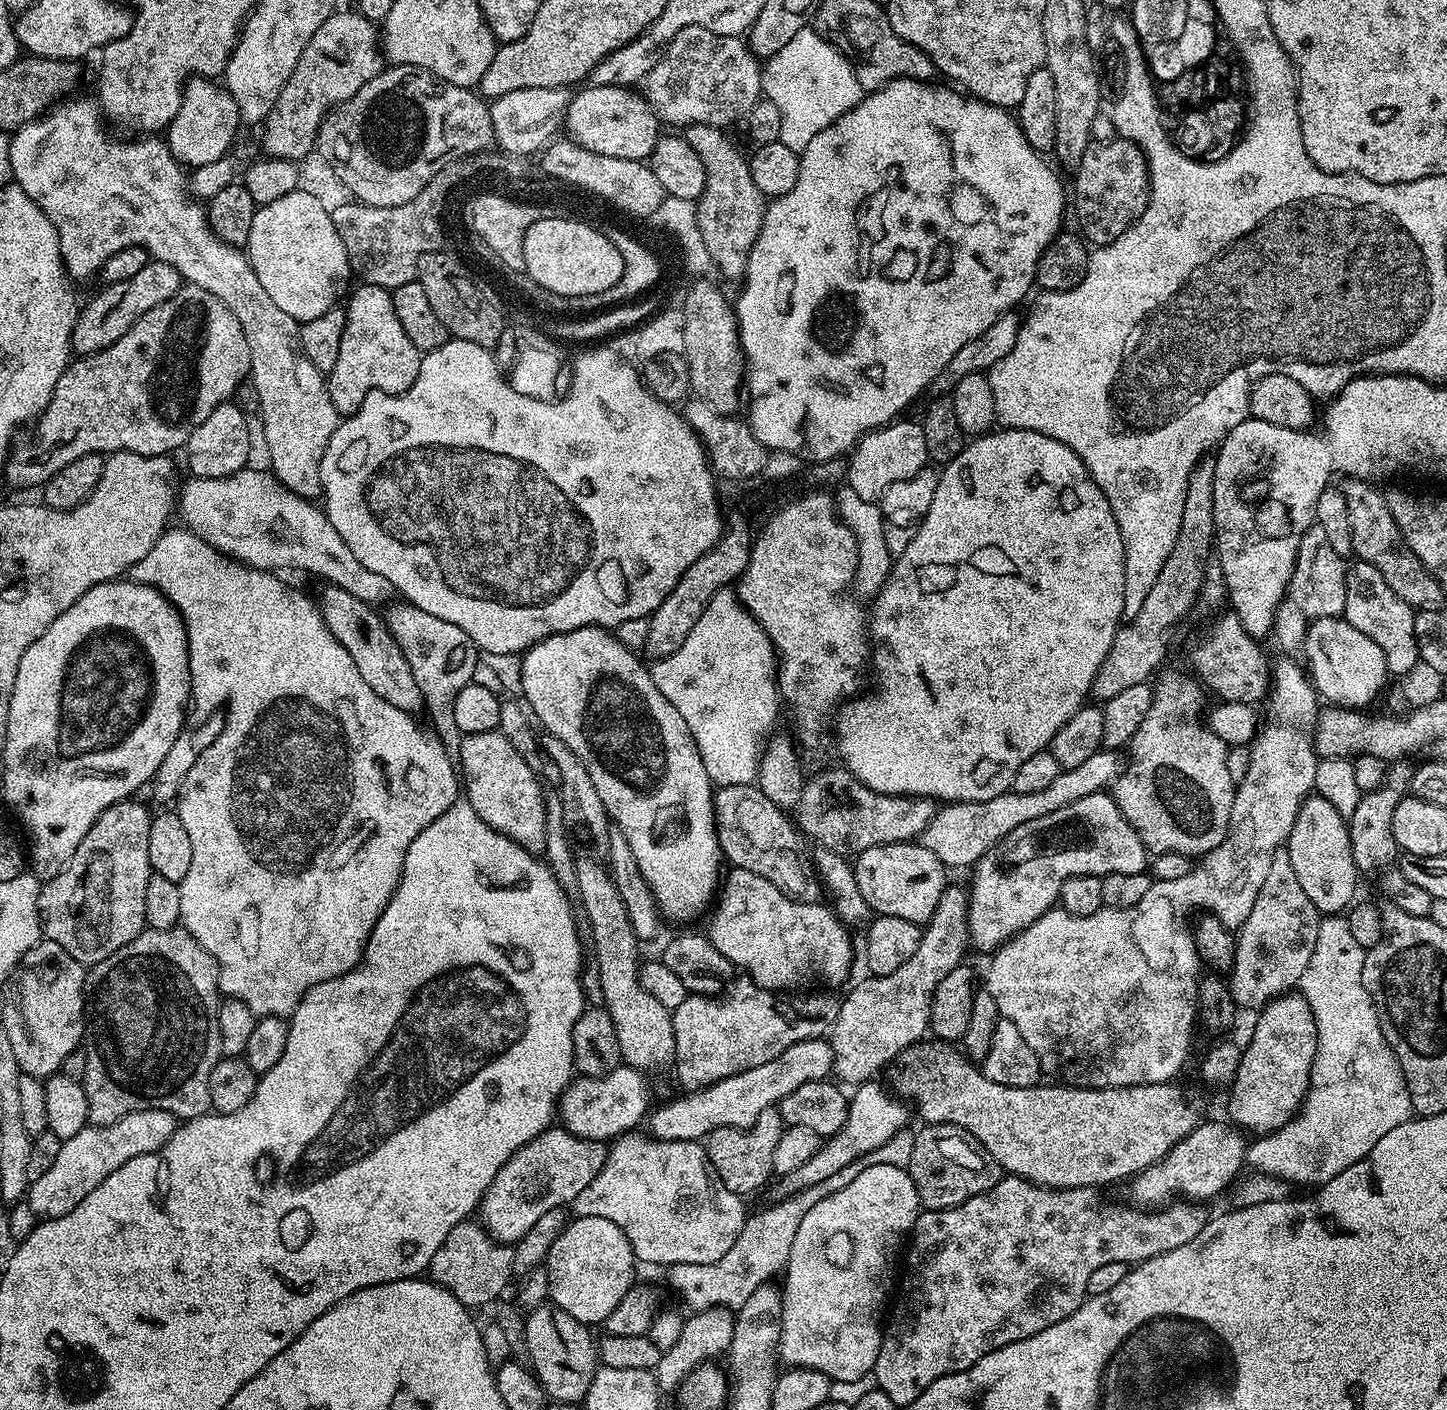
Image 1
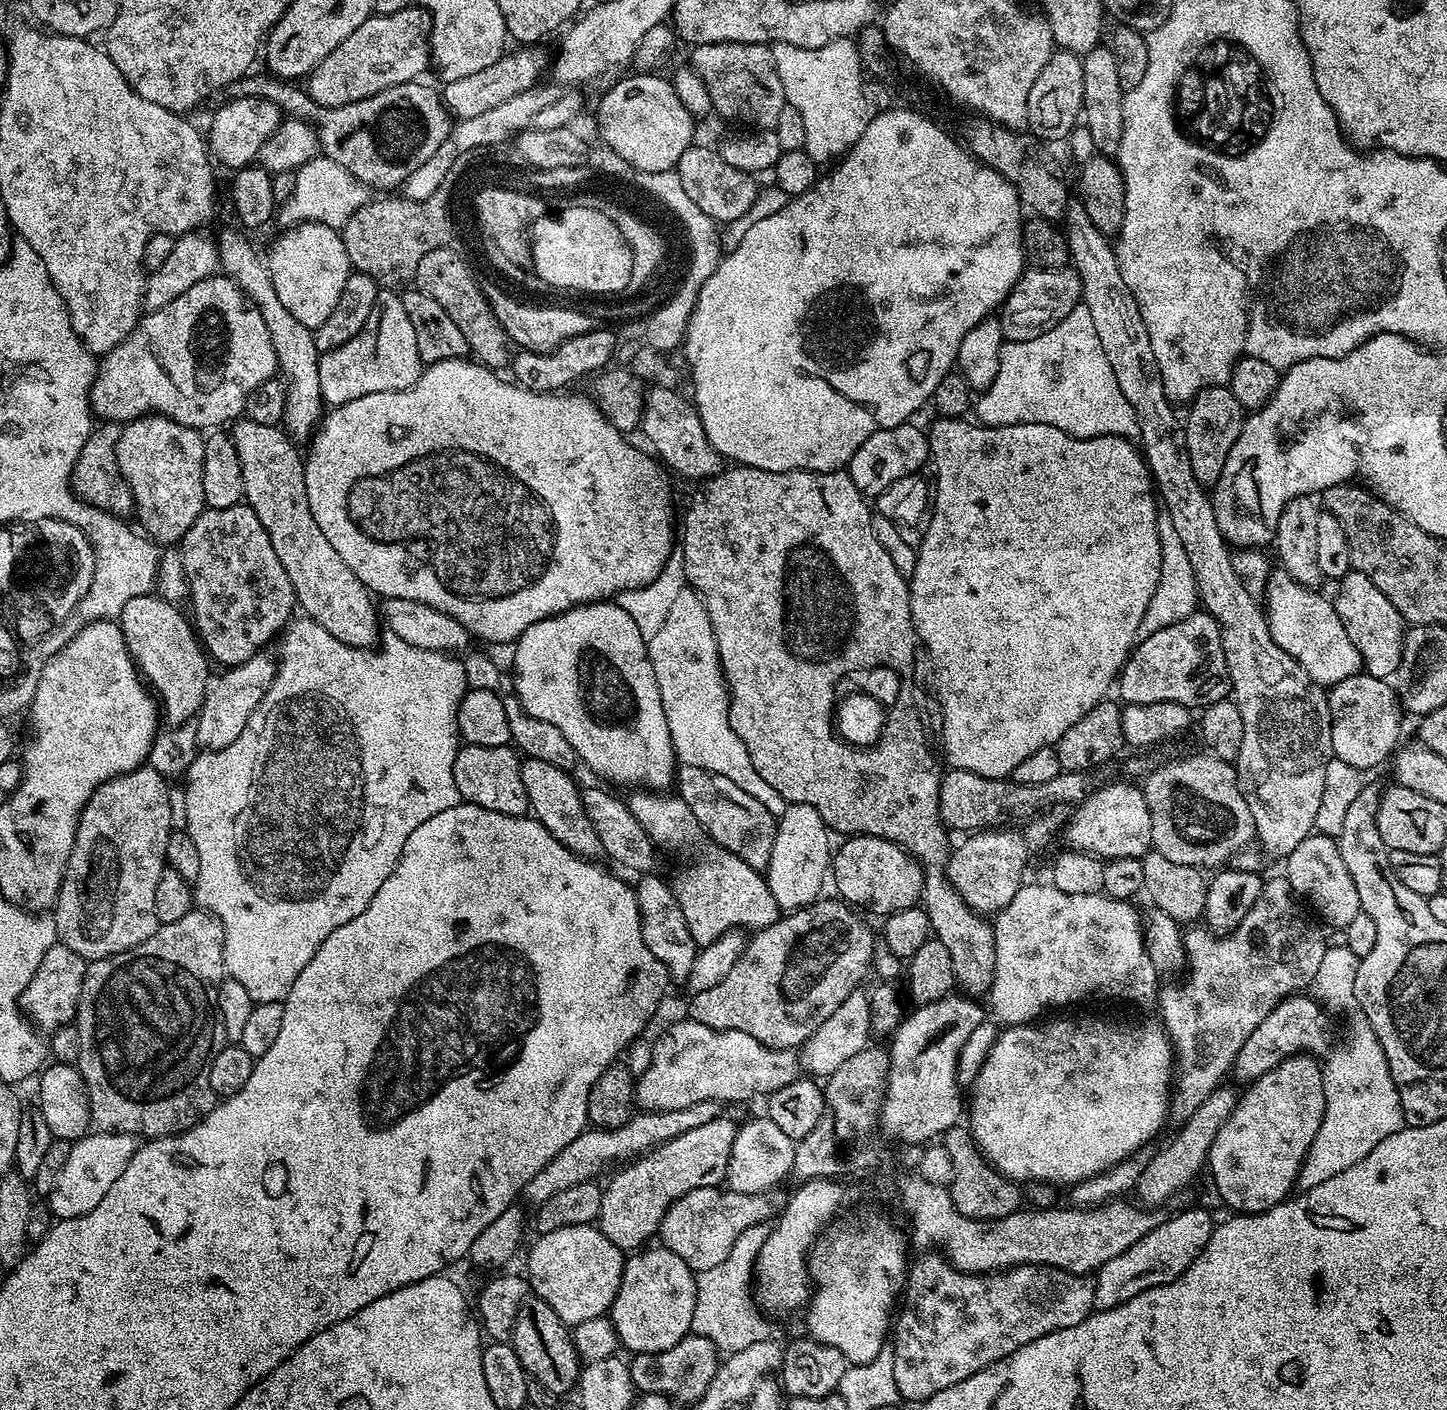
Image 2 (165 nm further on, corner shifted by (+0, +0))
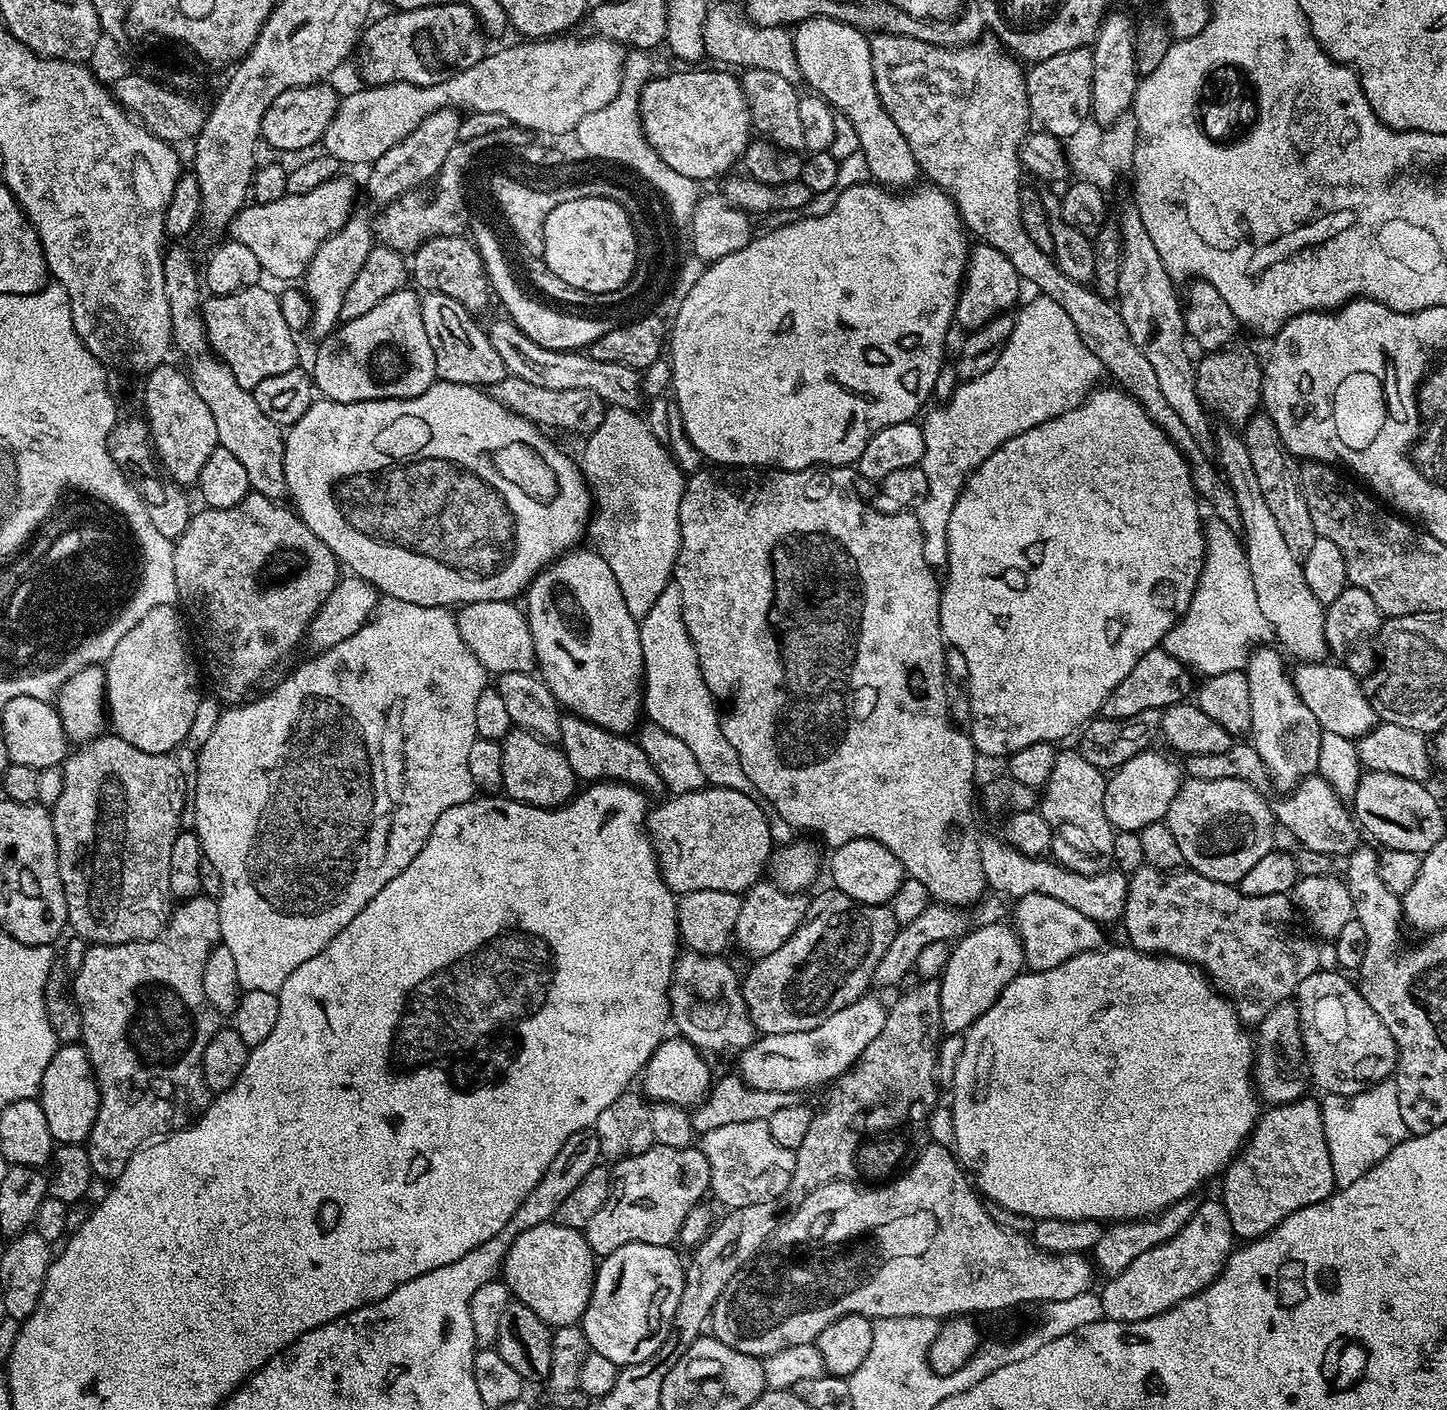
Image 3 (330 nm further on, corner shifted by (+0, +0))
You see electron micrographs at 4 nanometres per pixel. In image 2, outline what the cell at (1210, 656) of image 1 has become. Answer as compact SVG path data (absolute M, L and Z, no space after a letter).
M1203 610L1191 612L1186 618L1157 630L1150 638L1140 640L1128 654L1128 661L1120 669L1118 677L1119 699L1124 704L1145 704L1173 700L1185 704L1190 710L1203 710L1209 704L1227 700L1230 696L1226 654L1222 650L1222 634L1218 622Z

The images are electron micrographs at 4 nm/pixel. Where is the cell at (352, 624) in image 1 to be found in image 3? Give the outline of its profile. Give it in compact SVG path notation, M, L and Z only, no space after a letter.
M184 248L170 249L160 264L160 272L164 275L164 300L168 303L166 320L170 325L171 343L175 351L177 348L184 355L183 363L192 378L194 390L198 390L198 398L202 398L202 402L210 406L210 414L214 414L219 447L230 450L230 454L242 462L251 491L277 502L283 501L288 496L284 473L285 433L279 425L262 414L252 392L238 386L238 378L234 378L230 366L226 366L212 351L202 311L202 276L199 271L196 273L191 254Z

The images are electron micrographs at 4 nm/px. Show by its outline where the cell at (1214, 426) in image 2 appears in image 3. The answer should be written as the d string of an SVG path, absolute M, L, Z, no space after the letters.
M1229 346L1219 352L1201 355L1196 364L1196 389L1200 401L1209 413L1222 416L1232 426L1243 426L1250 417L1261 407L1264 390L1264 369L1261 361L1256 361L1252 352L1244 348Z

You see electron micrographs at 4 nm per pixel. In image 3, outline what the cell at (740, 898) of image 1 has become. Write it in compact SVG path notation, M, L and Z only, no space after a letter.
M564 714L560 718L558 746L566 754L566 762L570 762L570 770L574 770L577 781L628 784L645 794L664 788L658 770L654 770L654 766L650 766L650 758L646 758L646 750L642 750L640 743L631 735L611 732L580 716Z

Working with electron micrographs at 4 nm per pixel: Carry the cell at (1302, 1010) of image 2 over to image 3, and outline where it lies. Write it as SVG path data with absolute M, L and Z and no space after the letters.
M1318 970L1310 974L1310 978L1302 978L1294 993L1294 1003L1300 1015L1306 1072L1311 1083L1321 1088L1321 1093L1329 1096L1353 1096L1362 1090L1373 1088L1395 1073L1396 1043L1394 1038L1390 1038L1390 1030L1386 1030L1382 1018L1374 1014L1370 1002L1362 998L1359 987L1353 981L1351 984L1348 981L1351 979L1343 971L1324 971Z

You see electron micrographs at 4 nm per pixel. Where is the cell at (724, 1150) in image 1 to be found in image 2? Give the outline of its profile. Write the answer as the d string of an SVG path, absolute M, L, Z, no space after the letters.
M722 1114L714 1122L706 1122L706 1126L697 1126L695 1130L686 1130L686 1134L678 1134L678 1138L659 1144L652 1151L645 1152L639 1158L625 1163L621 1167L624 1169L609 1184L603 1185L604 1197L598 1221L600 1232L606 1234L606 1238L610 1238L610 1242L614 1242L614 1246L622 1250L636 1250L647 1245L651 1241L648 1239L659 1233L660 1224L673 1201L686 1195L688 1191L725 1183L730 1166L730 1152L734 1150L737 1127L737 1121L727 1120L727 1115Z

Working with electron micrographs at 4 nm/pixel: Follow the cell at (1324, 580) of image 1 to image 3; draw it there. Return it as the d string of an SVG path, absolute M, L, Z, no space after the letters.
M1256 414L1243 425L1242 435L1250 450L1250 462L1254 462L1254 474L1258 474L1258 486L1262 490L1262 498L1266 498L1266 506L1278 521L1278 527L1286 538L1286 546L1294 550L1294 554L1303 558L1310 553L1310 548L1317 538L1314 522L1310 522L1310 510L1306 506L1306 498L1300 485L1301 461L1291 452L1284 449L1278 430L1267 414Z

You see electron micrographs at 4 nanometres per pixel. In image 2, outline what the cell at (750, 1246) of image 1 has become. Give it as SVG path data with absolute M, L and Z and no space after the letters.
M763 1224L750 1226L735 1239L730 1254L718 1266L696 1272L692 1332L702 1338L710 1338L721 1353L746 1350L746 1346L754 1346L754 1342L766 1342L777 1335L776 1328L772 1325L775 1323L760 1310L753 1292L756 1259L769 1233L769 1229Z

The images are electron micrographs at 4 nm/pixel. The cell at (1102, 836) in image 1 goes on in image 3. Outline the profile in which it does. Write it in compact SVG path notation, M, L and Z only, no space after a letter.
M1156 751L1139 752L1137 756L1127 760L1121 768L1115 769L1107 777L1108 785L1104 795L1104 809L1106 818L1112 823L1116 832L1141 832L1146 826L1164 820L1168 815L1170 802L1174 802L1182 783L1182 768L1179 763L1175 764L1171 760L1173 757L1167 751L1164 751L1165 753Z

